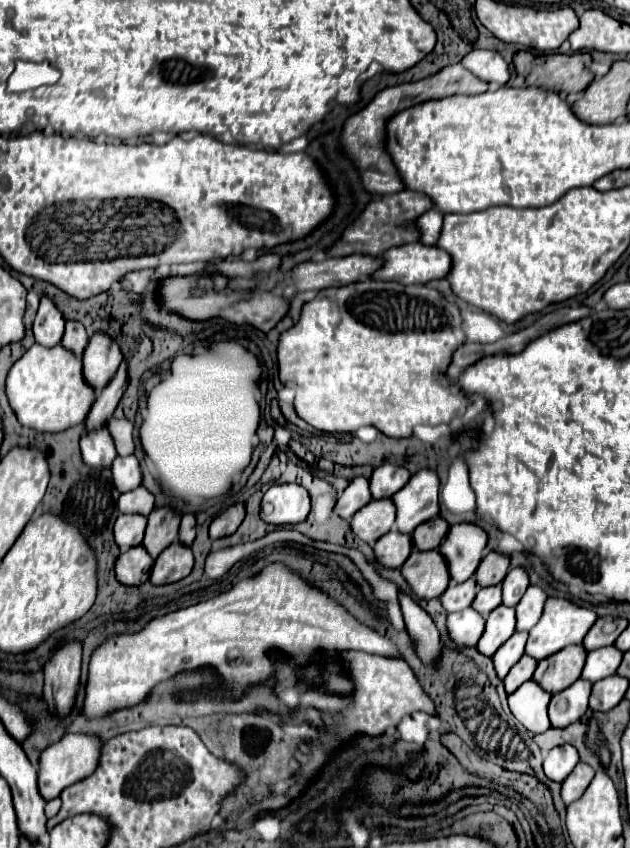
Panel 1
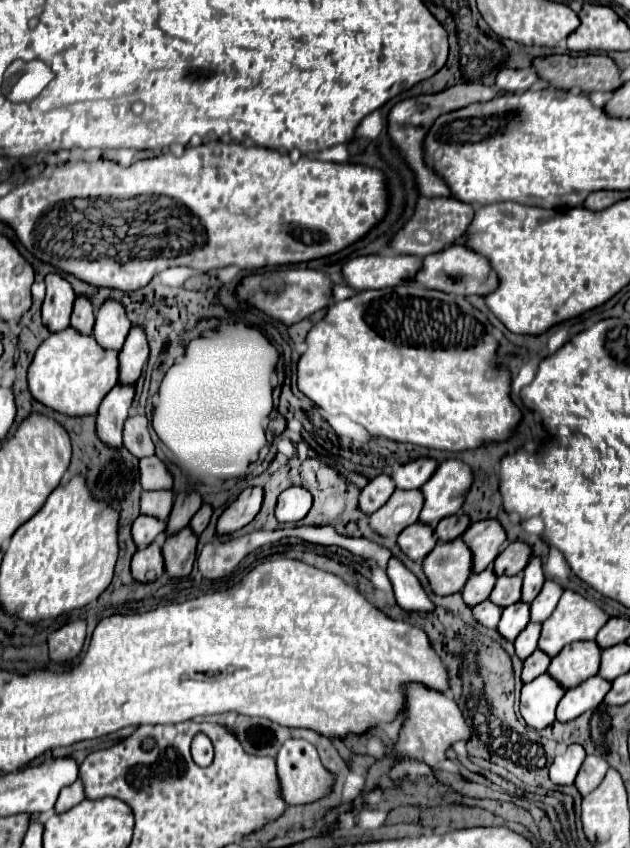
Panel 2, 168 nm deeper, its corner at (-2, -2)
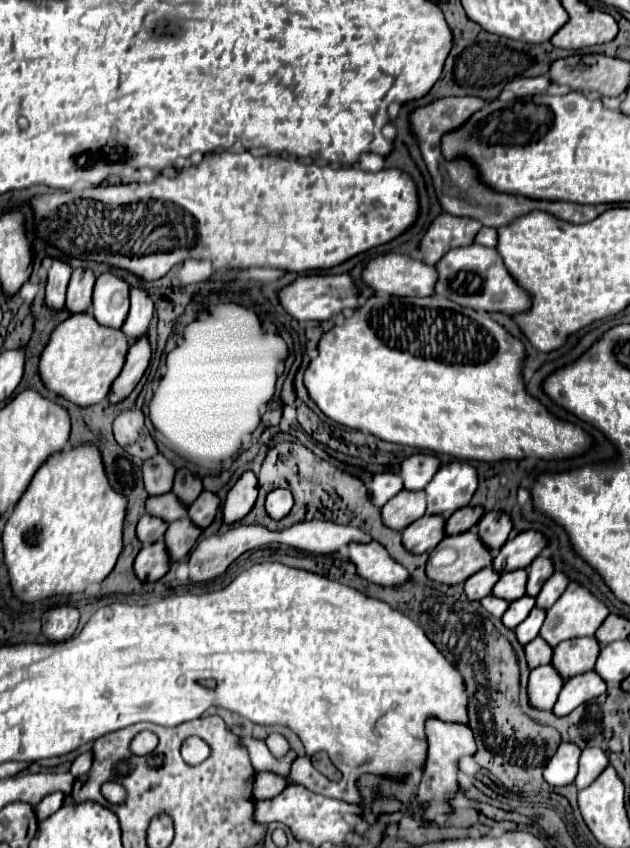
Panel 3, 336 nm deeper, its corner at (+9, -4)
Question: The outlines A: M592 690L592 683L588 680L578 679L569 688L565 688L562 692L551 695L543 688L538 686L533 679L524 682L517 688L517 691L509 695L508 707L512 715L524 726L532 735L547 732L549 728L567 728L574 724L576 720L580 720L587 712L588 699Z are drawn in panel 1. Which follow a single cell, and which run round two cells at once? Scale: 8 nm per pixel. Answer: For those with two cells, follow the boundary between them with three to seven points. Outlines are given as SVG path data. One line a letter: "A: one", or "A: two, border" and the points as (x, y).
A: two, border (552, 695), (547, 704), (547, 717), (552, 727)

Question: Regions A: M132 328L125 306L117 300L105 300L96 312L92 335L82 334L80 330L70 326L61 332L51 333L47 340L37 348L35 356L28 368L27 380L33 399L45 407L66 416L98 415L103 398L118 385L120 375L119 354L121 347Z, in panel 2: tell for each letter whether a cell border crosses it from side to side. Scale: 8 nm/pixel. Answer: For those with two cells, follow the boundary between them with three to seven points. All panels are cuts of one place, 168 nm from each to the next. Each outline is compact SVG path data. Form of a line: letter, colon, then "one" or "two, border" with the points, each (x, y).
A: two, border (92, 334), (102, 346), (119, 351)

